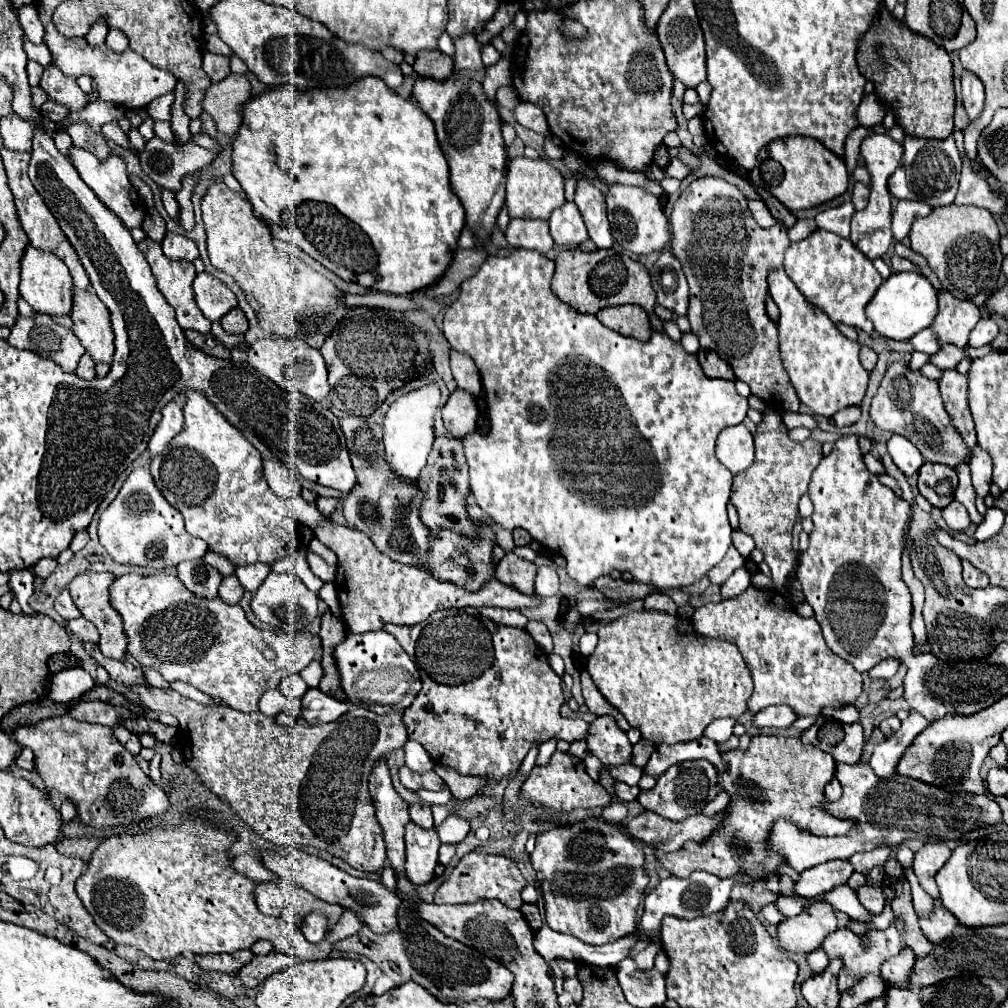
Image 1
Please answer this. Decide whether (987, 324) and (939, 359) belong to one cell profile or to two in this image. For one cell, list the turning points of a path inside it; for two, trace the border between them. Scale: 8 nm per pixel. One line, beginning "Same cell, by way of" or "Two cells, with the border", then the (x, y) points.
Two cells, with the border (969, 344), (975, 348), (980, 348), (984, 345), (990, 344)

